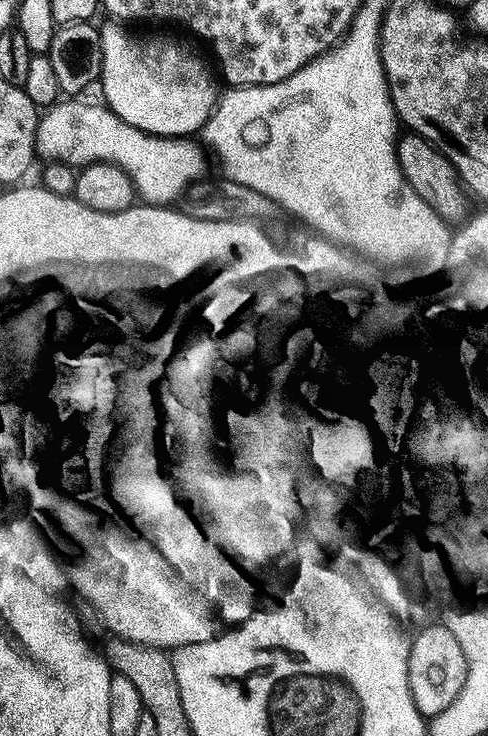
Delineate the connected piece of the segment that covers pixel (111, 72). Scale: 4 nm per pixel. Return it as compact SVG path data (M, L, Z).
M107 23L99 25L102 70L98 84L104 87L103 103L118 118L151 136L188 138L199 133L218 99L217 77L210 64L208 69L207 62L180 40L168 36L131 36L123 23Z

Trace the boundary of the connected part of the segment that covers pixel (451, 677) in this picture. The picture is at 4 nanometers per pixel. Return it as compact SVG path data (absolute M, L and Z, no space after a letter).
M436 622L433 628L424 628L420 633L415 633L408 663L408 685L414 706L418 706L421 716L431 718L446 710L462 690L466 672L467 662L462 646L444 625Z

